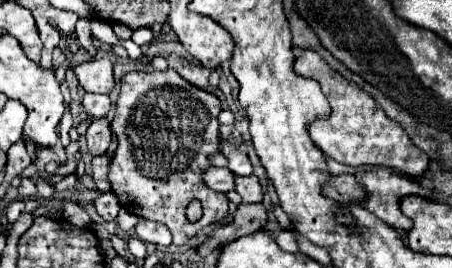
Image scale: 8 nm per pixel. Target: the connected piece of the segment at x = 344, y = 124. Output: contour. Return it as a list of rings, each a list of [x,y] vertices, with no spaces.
[[[303,51],[295,61],[295,73],[301,77],[317,79],[321,85],[321,91],[329,99],[331,105],[331,117],[325,121],[315,121],[311,125],[311,139],[319,149],[333,157],[335,161],[349,165],[349,167],[361,167],[361,165],[383,165],[383,167],[395,167],[397,171],[413,177],[421,177],[429,169],[429,157],[427,153],[419,151],[409,135],[403,131],[403,127],[395,121],[391,121],[383,109],[373,101],[371,95],[367,95],[363,89],[359,89],[355,83],[341,77],[337,71],[333,71],[315,51]]]

